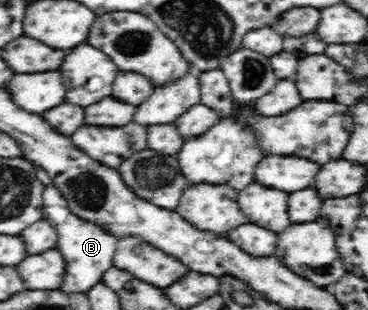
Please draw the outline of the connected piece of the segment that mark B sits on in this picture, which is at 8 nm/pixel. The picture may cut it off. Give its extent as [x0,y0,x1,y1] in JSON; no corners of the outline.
[42,184,119,294]

